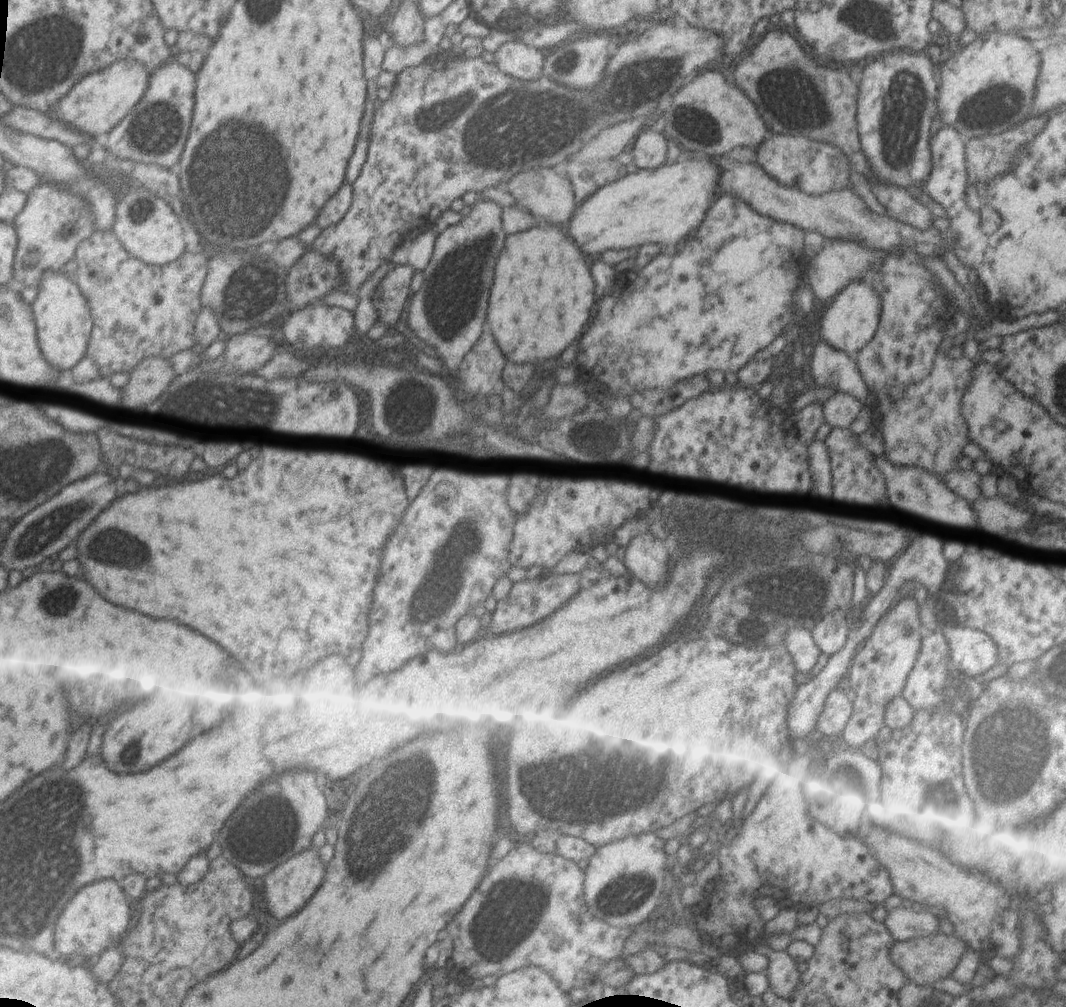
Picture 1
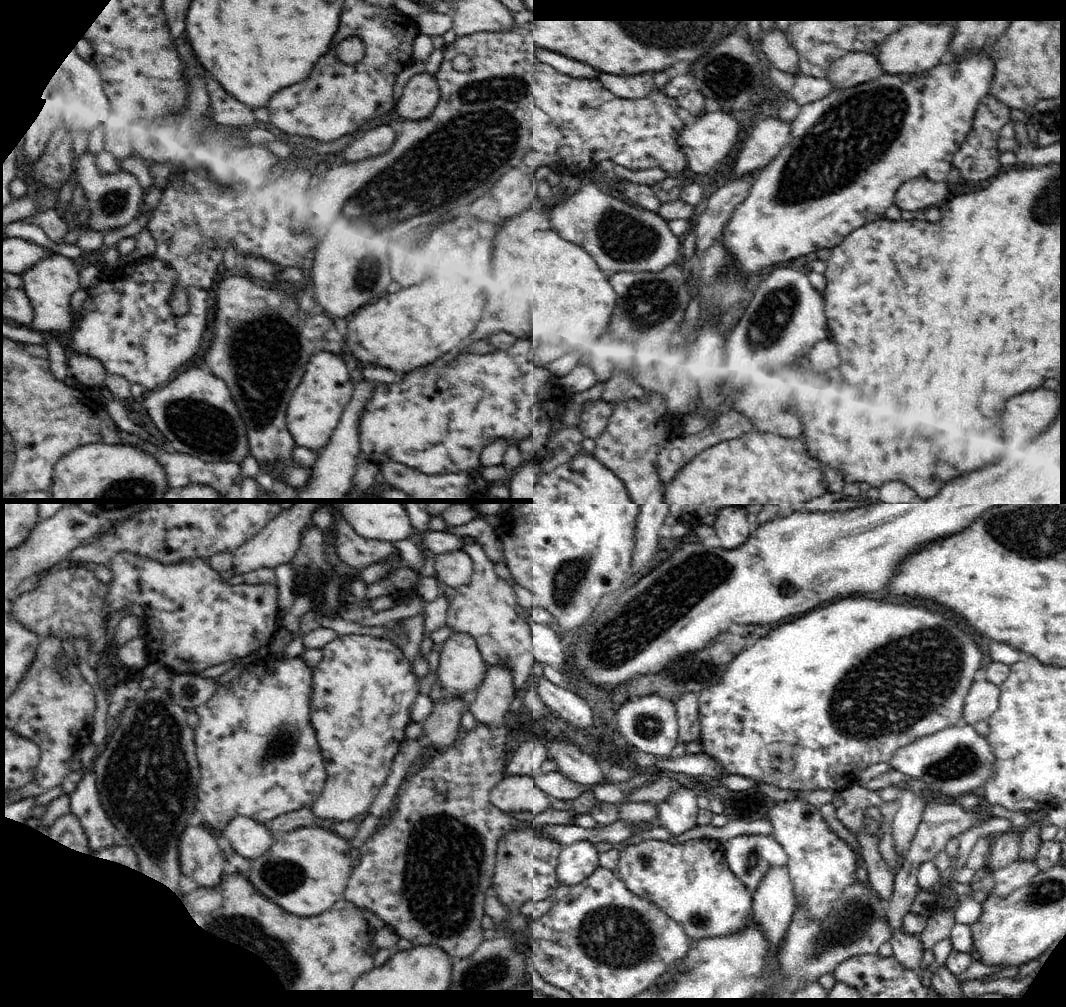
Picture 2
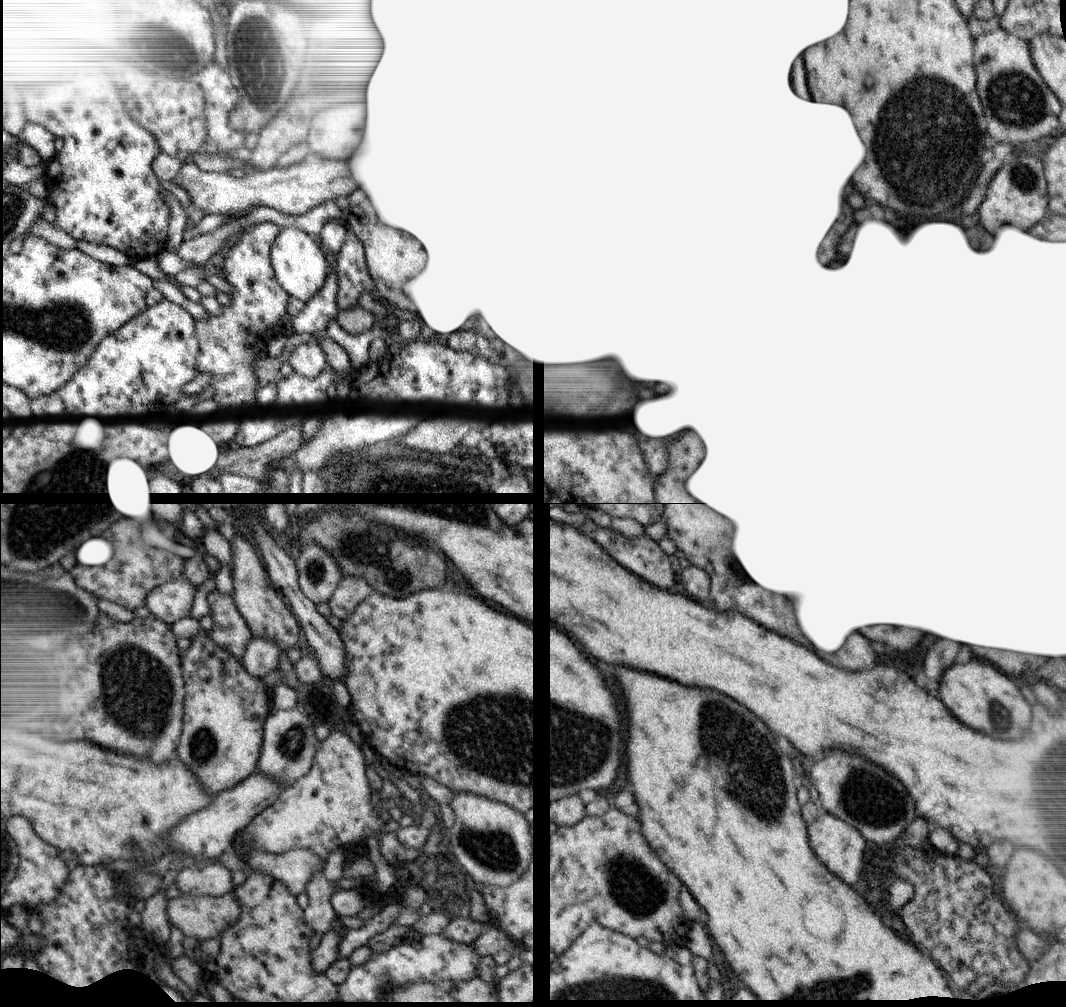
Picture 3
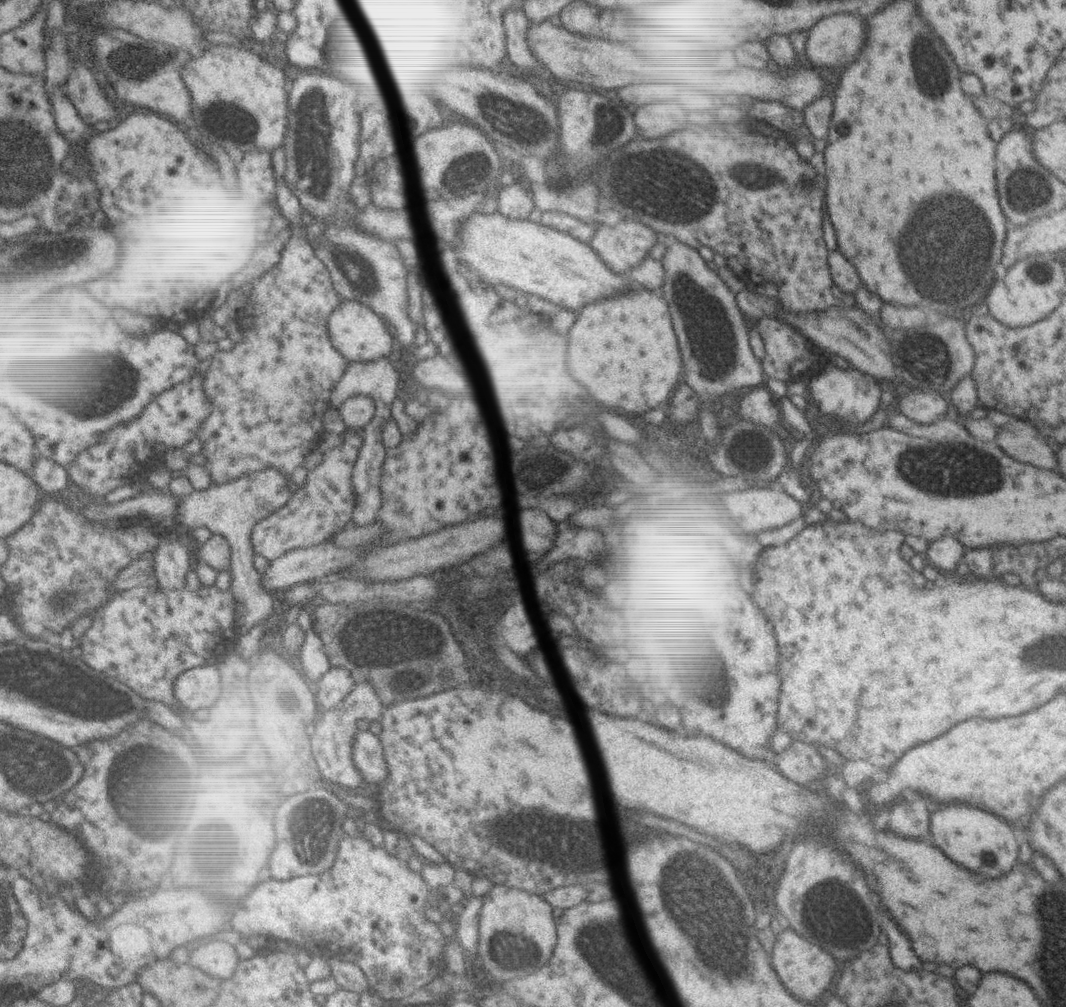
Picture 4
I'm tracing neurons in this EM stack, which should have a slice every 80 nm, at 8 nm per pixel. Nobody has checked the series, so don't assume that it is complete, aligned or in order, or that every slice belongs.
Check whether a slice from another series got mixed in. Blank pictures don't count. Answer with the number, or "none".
none

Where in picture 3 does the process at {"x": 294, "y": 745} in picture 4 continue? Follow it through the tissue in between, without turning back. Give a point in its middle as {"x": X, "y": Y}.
{"x": 268, "y": 615}

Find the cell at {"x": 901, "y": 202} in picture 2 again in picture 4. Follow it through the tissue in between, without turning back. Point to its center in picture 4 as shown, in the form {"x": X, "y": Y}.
{"x": 947, "y": 553}

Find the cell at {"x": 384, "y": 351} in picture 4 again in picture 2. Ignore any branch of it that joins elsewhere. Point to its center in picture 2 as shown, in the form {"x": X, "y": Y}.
{"x": 374, "y": 512}

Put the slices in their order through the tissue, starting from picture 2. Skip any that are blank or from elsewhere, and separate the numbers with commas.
2, 3, 1, 4

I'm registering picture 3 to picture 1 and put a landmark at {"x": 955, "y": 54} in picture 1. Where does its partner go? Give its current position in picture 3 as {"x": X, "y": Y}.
{"x": 208, "y": 3}

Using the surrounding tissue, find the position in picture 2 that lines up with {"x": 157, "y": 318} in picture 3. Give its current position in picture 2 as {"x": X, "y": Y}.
{"x": 337, "y": 660}

